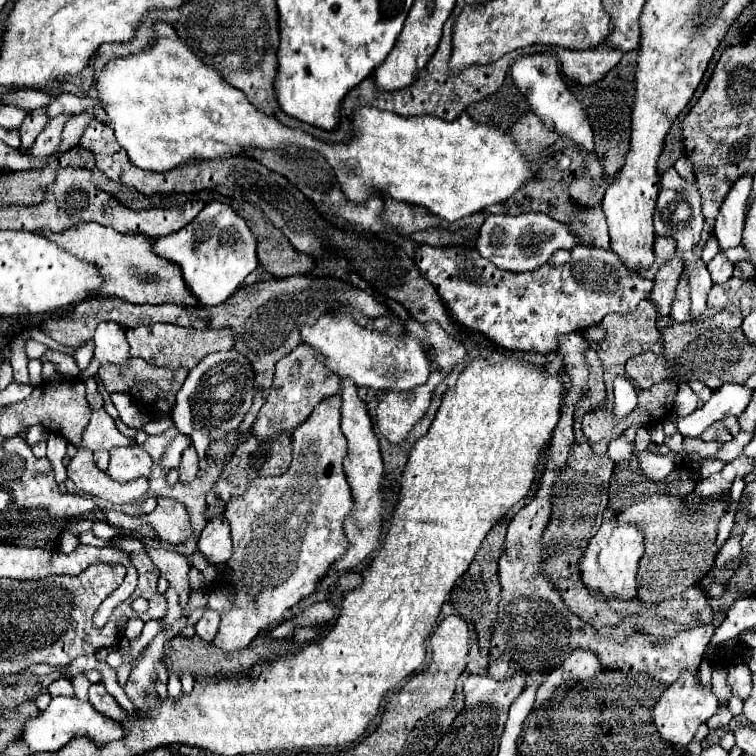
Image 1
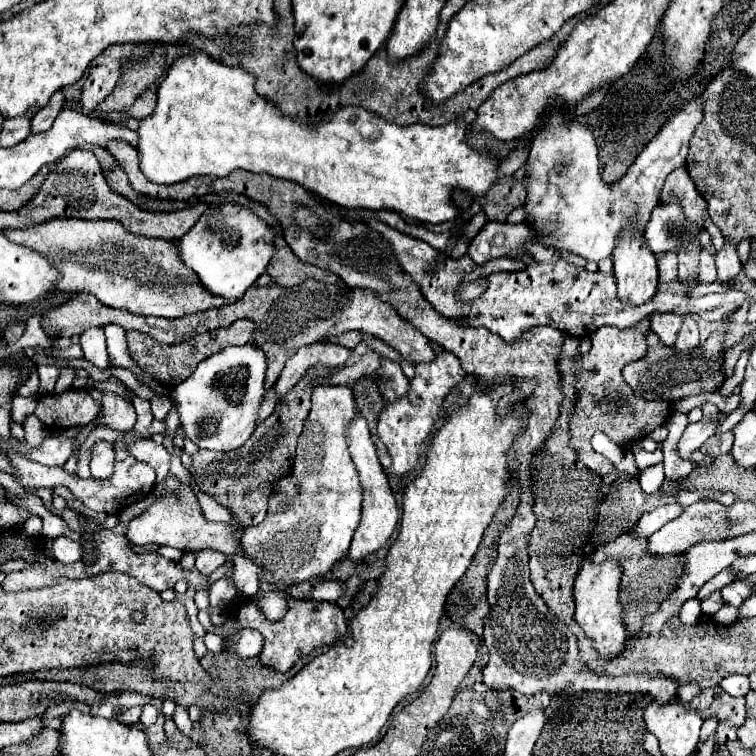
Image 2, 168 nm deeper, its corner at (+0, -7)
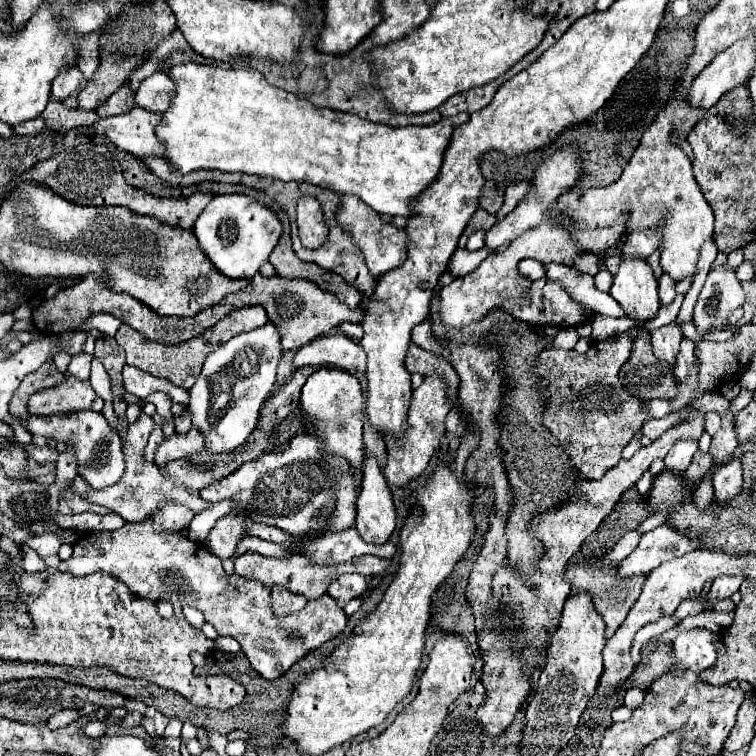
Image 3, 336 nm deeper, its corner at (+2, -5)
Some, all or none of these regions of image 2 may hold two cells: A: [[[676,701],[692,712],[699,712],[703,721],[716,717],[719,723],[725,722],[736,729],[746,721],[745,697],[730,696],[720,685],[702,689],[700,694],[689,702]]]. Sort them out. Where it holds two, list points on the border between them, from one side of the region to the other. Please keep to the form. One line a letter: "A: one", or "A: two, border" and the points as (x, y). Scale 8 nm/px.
A: one

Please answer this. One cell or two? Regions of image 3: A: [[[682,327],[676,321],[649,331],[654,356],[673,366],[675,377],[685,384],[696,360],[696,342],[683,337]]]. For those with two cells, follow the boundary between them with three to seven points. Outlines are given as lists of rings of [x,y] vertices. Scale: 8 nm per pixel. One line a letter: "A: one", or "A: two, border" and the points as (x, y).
A: two, border (683, 337), (678, 344), (673, 367)

